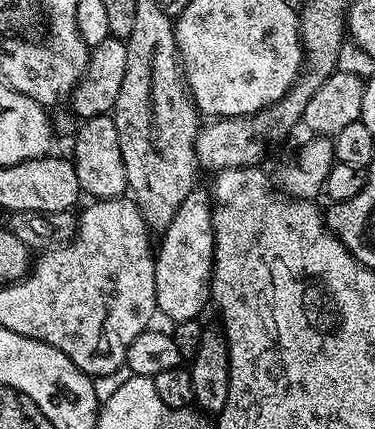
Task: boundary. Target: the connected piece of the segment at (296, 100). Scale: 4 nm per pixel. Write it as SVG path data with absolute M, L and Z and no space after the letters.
M301 32L302 48L309 44L309 48L303 52L303 69L297 78L296 84L289 89L289 93L282 100L276 100L270 108L264 108L261 112L255 112L252 116L227 116L214 119L206 123L201 131L197 133L195 150L197 151L197 162L202 169L210 168L210 173L216 174L225 168L243 168L257 166L265 156L265 147L271 140L281 140L293 127L298 127L302 120L298 118L297 112L302 115L307 110L307 102L311 102L315 94L313 88L317 90L324 88L332 68L338 71L339 64L333 61L333 56L339 60L343 56L341 43L346 43L347 32Z

